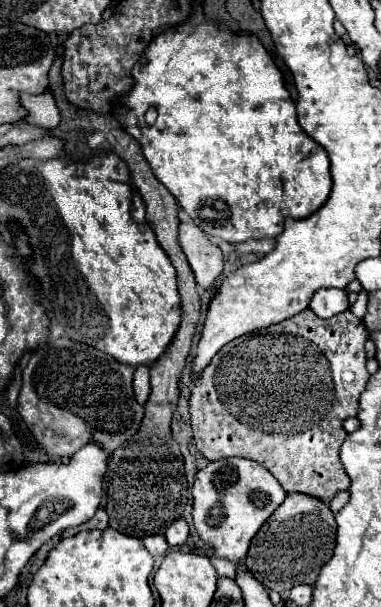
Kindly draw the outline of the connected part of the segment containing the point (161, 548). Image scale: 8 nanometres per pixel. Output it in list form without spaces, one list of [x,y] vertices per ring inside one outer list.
[[[163,535],[145,537],[145,539],[143,539],[143,545],[145,545],[145,549],[147,549],[153,557],[163,557],[163,555],[167,553],[167,549],[169,549],[169,545],[167,545],[167,541],[165,541]]]

